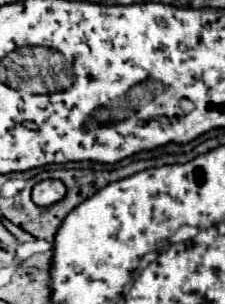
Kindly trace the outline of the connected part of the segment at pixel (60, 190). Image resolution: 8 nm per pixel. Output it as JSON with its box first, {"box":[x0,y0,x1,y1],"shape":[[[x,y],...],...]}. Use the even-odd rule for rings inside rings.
{"box":[33,179,67,207],"shape":[[[45,179],[33,187],[33,203],[37,207],[51,207],[53,203],[61,201],[65,193],[67,193],[67,187],[63,185],[63,181]]]}

